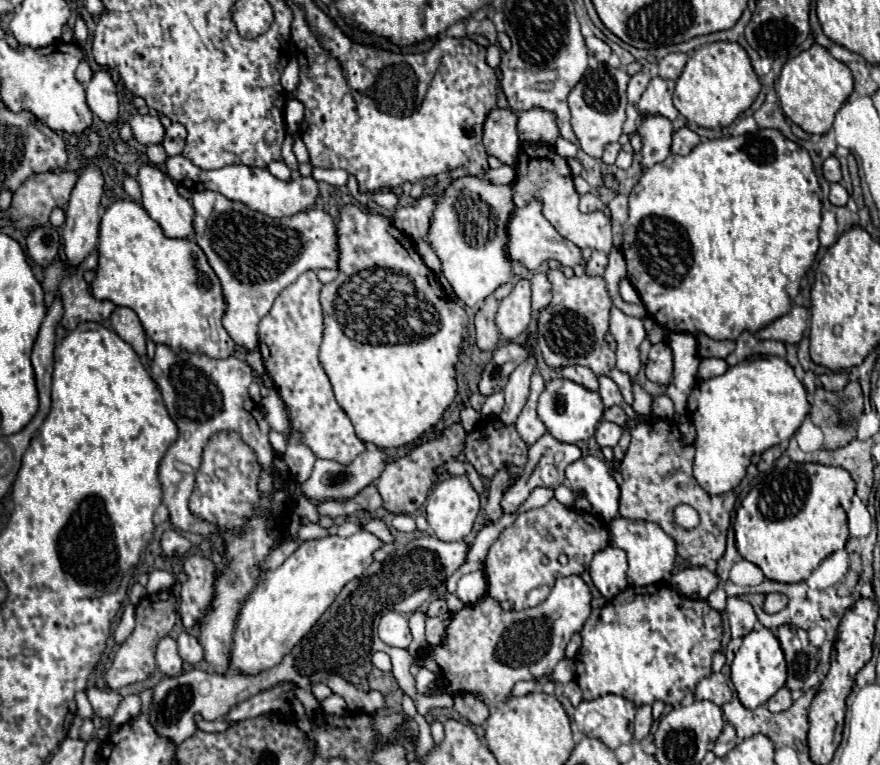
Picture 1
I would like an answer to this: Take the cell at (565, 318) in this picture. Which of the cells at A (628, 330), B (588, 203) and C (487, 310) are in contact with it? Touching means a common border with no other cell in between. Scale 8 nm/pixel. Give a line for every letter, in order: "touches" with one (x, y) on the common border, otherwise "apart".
A: touches (609, 318)
B: apart
C: apart

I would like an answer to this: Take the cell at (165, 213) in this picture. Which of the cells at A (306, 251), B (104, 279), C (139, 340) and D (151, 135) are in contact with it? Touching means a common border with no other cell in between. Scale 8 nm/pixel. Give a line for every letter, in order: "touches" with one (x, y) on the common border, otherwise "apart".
A: touches (193, 218)
B: touches (160, 227)
C: apart
D: apart

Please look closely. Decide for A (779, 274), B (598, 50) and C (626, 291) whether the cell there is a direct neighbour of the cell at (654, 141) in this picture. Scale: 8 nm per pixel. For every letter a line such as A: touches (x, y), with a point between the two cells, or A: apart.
A: touches (657, 162)
B: apart
C: apart

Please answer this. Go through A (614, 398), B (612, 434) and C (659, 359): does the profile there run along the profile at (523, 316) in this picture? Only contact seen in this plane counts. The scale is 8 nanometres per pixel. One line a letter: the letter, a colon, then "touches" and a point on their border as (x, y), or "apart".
A: apart
B: apart
C: apart

